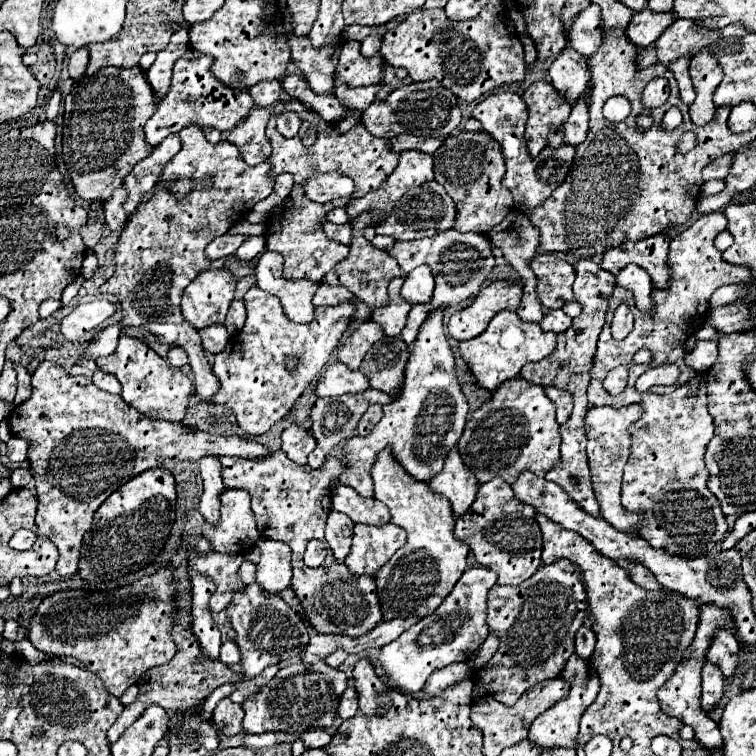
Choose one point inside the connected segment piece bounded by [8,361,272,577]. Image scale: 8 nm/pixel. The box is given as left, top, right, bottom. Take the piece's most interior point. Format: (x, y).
(65, 413)

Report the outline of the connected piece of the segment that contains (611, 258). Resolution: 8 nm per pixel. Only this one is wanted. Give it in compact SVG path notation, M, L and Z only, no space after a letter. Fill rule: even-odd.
M666 233L648 237L648 239L642 239L636 243L628 241L628 243L620 245L618 249L606 251L600 267L604 267L604 271L610 271L612 275L616 275L616 271L620 271L620 267L634 263L648 271L648 275L652 277L654 289L668 289L668 283L670 283L668 245L670 245L670 237ZM614 251L620 251L620 253L612 255Z

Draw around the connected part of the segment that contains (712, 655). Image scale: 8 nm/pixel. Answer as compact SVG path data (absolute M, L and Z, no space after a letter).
M722 629L722 631L718 631L716 639L712 641L706 661L718 665L724 679L730 679L738 667L738 649L740 649L740 645L738 645L736 637L730 631Z

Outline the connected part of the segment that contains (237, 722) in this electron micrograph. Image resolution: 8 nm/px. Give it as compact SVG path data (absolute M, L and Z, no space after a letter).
M228 697L222 699L214 711L214 725L218 727L220 733L224 733L226 737L234 737L238 733L244 731L242 727L242 719L244 719L244 711L240 705L232 703Z

